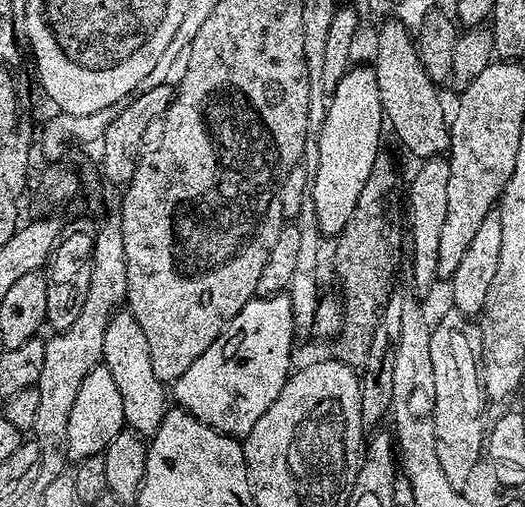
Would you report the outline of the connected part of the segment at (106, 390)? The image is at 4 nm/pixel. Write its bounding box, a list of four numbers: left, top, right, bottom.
[67,362,127,462]

